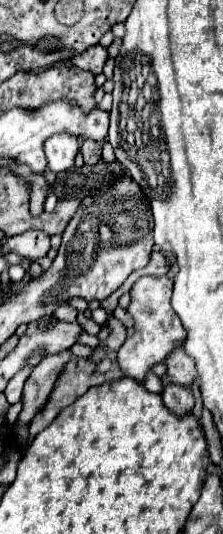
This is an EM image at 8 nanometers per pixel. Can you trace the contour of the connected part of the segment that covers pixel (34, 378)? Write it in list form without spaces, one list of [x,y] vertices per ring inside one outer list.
[[[63,350],[59,354],[43,358],[33,368],[31,376],[27,378],[27,382],[23,386],[23,398],[21,398],[23,410],[17,416],[17,426],[19,428],[27,426],[33,420],[33,416],[37,414],[37,410],[47,402],[47,396],[53,390],[53,384],[55,384],[59,372],[63,370],[63,366],[69,358],[71,358],[71,352]]]

